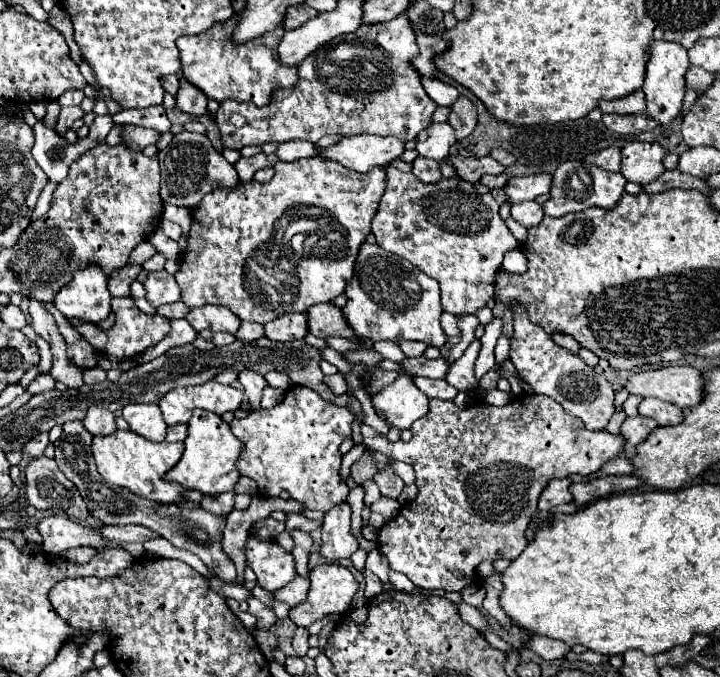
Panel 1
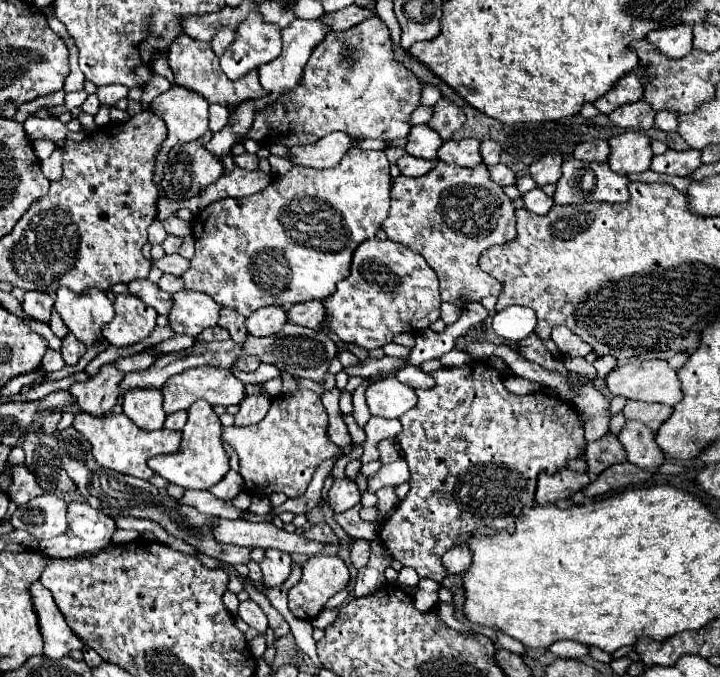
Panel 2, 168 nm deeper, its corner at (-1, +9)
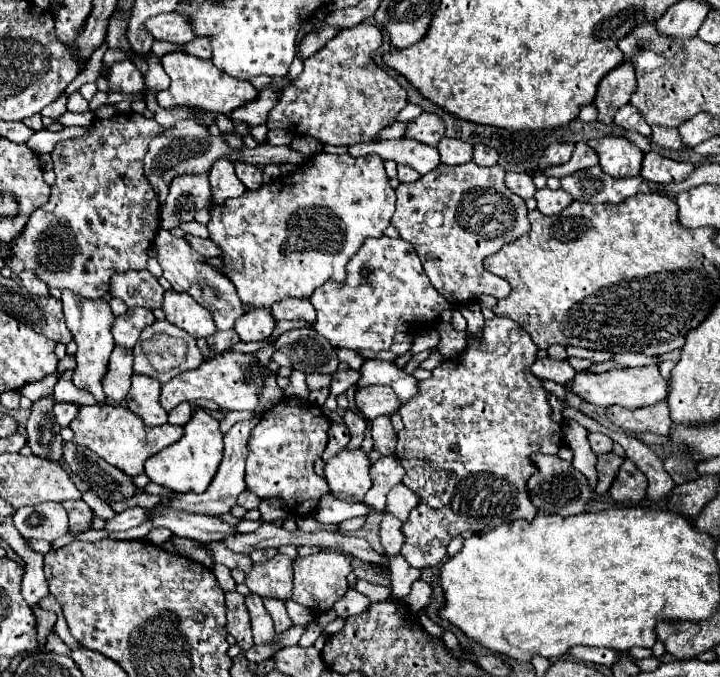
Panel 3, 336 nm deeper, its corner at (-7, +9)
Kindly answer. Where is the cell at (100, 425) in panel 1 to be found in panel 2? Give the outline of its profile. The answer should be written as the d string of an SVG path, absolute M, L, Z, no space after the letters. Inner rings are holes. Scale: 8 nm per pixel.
M113 363L103 365L97 375L93 375L85 383L73 383L69 391L77 397L77 405L81 411L93 415L93 417L103 417L107 415L113 405L117 403L119 393L119 381L123 373L115 369Z

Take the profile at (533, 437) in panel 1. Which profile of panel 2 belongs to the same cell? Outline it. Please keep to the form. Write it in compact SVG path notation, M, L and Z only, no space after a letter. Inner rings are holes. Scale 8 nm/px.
M473 361L465 367L443 367L433 377L437 385L429 391L417 391L419 403L401 417L403 431L397 435L397 441L403 459L409 463L411 491L391 517L381 523L379 537L393 559L413 567L419 577L441 583L447 575L441 557L461 535L473 533L479 527L513 533L521 509L535 503L537 475L541 471L561 471L567 467L567 461L583 457L587 441L577 409L567 401L543 391L513 395L503 387L501 375L485 361Z

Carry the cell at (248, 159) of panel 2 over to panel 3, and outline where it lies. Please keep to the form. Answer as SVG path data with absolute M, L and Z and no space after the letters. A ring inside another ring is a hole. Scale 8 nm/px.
M237 163L235 165L235 175L239 177L239 181L249 189L255 191L261 187L261 169L249 163Z

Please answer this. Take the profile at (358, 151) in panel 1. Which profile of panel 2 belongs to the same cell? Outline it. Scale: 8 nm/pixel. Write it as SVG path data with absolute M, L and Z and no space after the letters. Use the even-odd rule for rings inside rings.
M329 133L321 137L313 145L293 147L289 161L293 165L303 167L315 167L315 169L327 169L341 163L341 157L359 143L359 137L349 137L347 133Z

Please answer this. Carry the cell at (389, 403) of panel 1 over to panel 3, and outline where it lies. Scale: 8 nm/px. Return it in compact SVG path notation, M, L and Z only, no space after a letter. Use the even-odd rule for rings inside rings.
M371 385L357 389L355 405L365 419L375 419L379 415L393 413L399 407L399 399L391 387Z

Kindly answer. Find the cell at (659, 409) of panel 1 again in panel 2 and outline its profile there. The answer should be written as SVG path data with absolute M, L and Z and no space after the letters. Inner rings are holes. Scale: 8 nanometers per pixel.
M629 401L623 407L623 413L627 419L637 419L637 421L649 425L653 431L657 431L659 425L671 417L673 407L671 405L645 403L645 401Z

